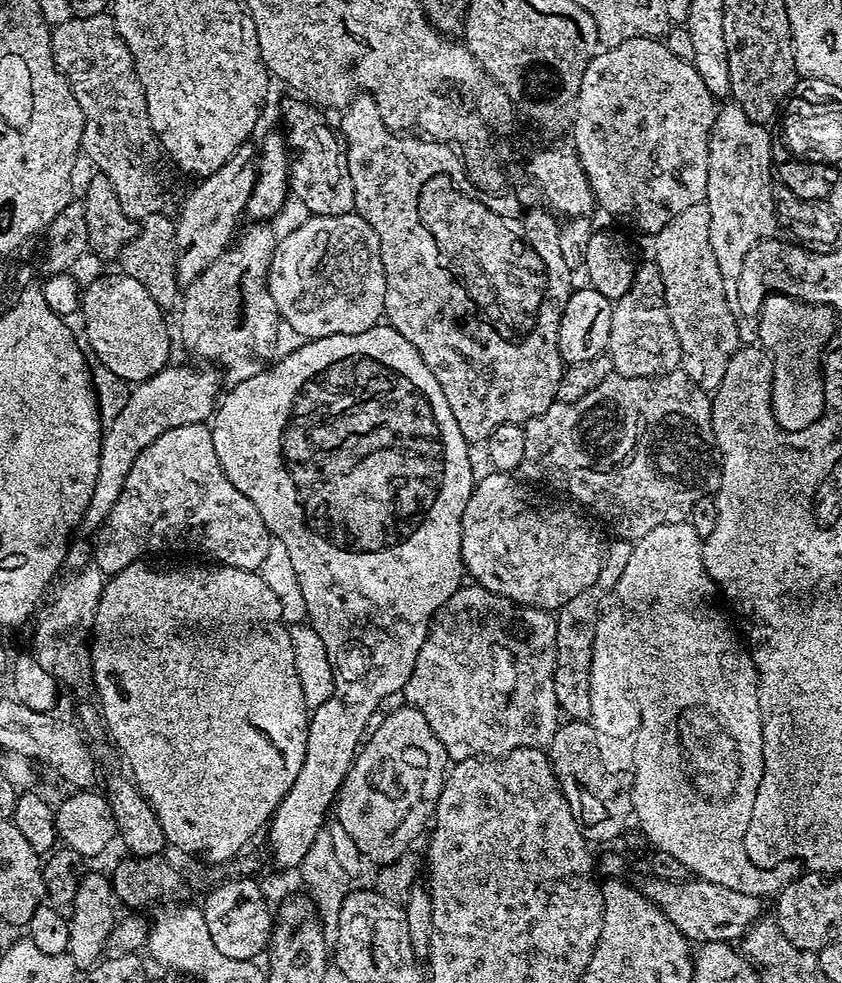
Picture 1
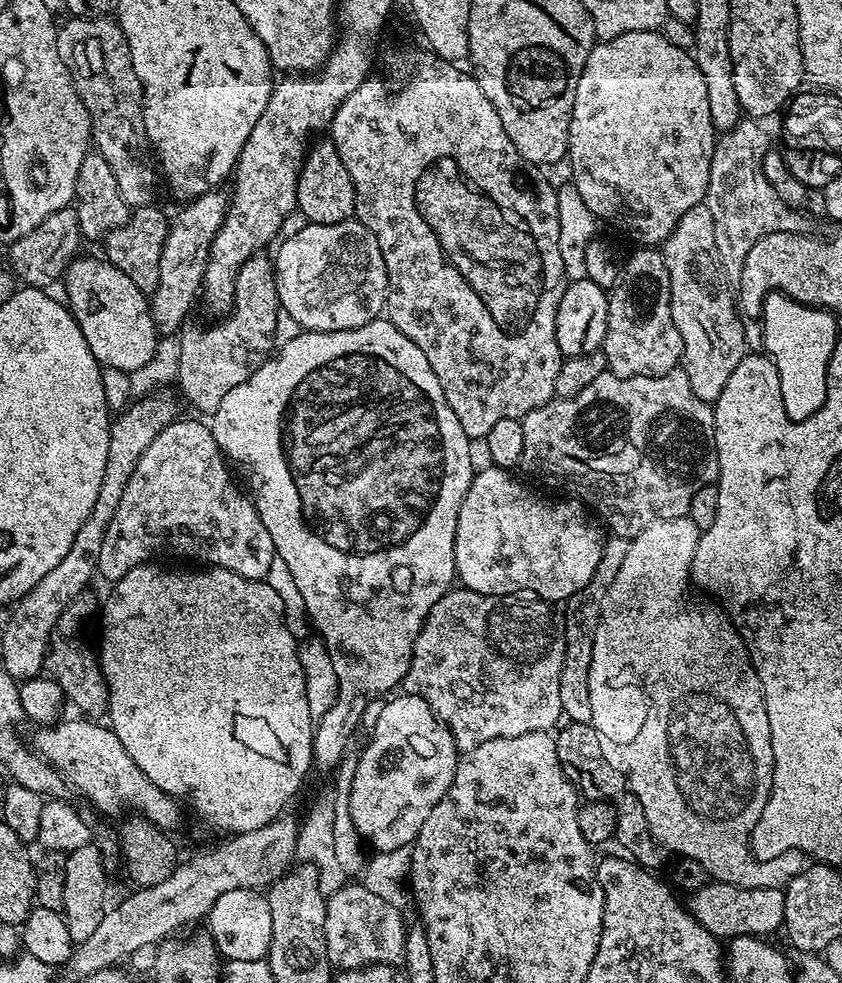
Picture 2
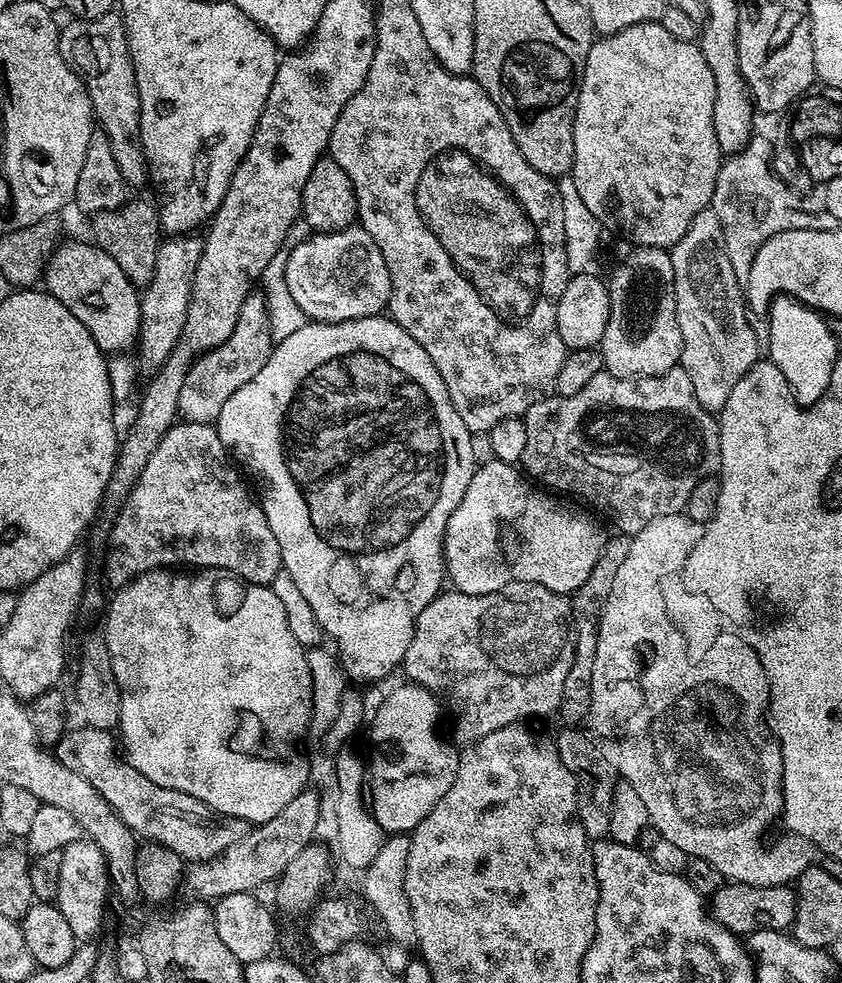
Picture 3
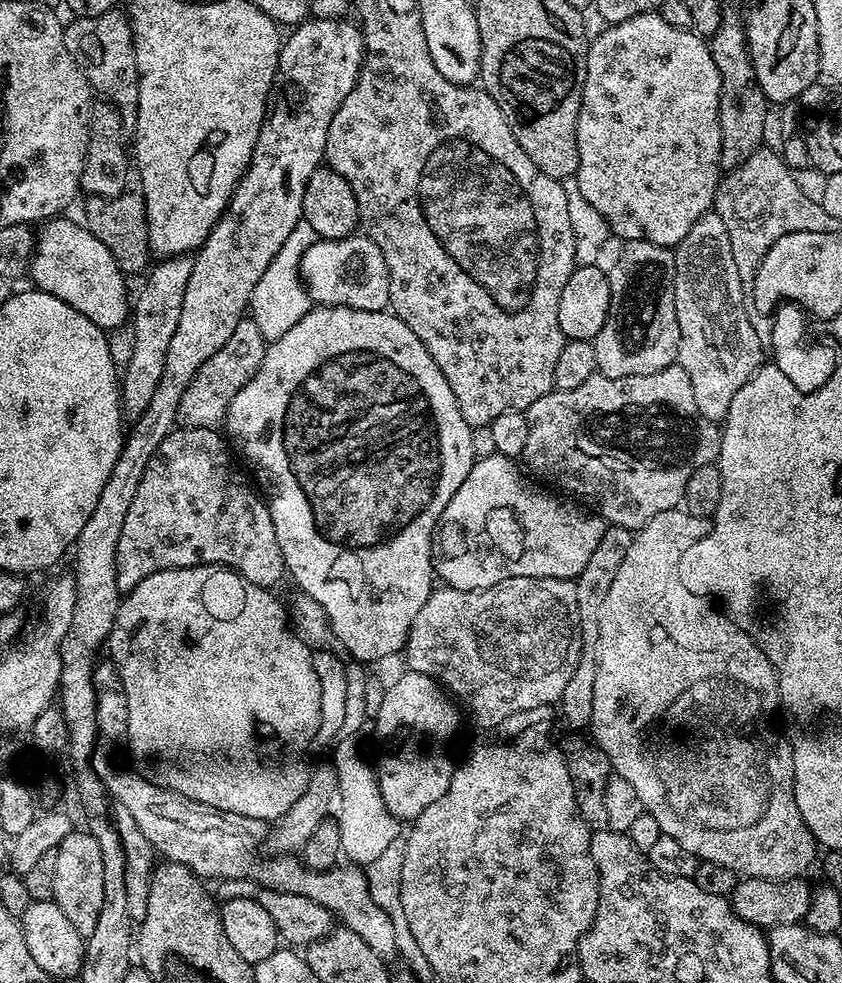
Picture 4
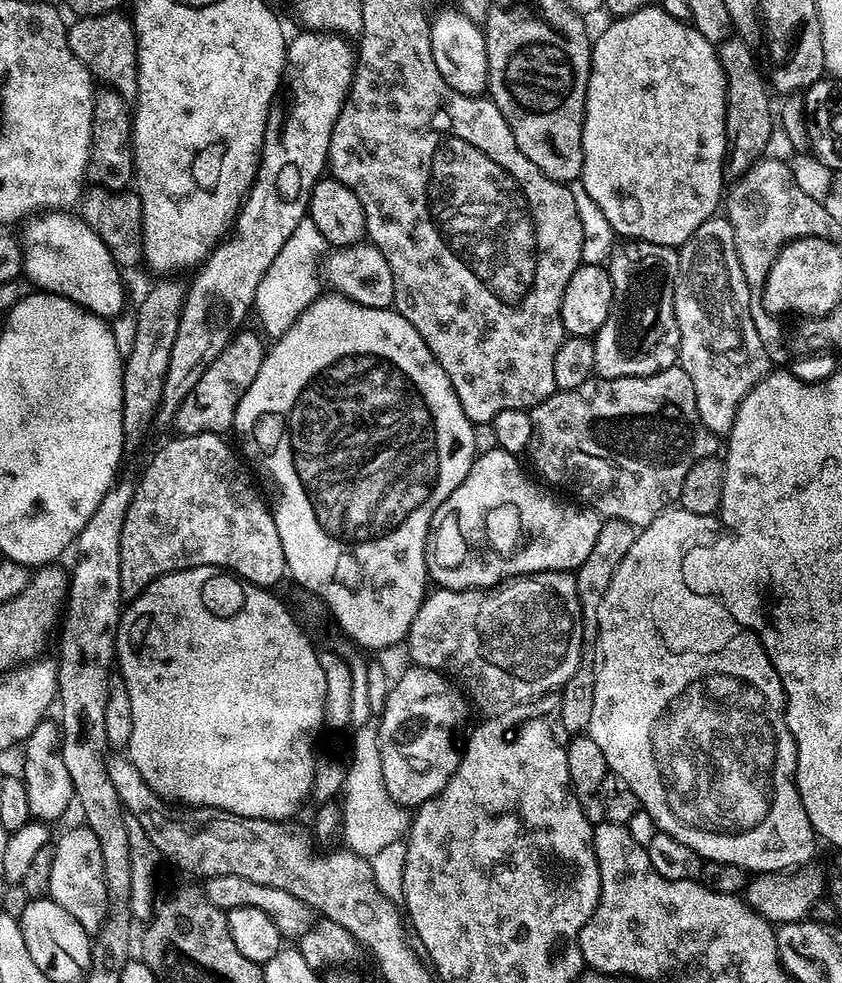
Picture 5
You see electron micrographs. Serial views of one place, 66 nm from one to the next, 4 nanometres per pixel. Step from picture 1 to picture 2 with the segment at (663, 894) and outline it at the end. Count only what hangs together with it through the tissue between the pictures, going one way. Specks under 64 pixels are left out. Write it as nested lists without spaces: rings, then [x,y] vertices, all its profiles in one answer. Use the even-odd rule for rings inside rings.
[[[709,882],[706,886],[702,886],[702,890],[691,893],[690,900],[692,900],[690,911],[693,918],[717,938],[731,938],[733,936],[768,938],[771,937],[771,932],[779,933],[784,926],[784,915],[786,914],[784,888],[747,888],[737,884]]]

